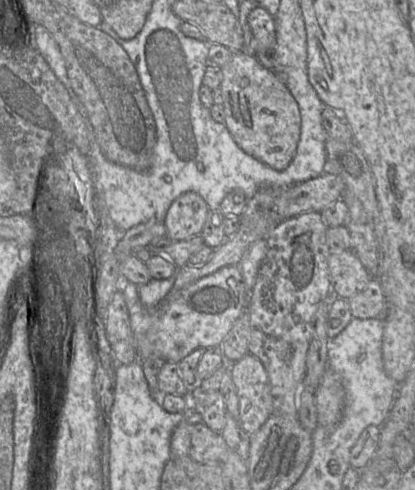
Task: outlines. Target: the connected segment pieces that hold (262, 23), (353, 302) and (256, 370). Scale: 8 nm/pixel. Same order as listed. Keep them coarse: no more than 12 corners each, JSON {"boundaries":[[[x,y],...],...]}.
{"boundaries":[[[263,7],[248,15],[251,52],[273,71],[274,17]],[[377,278],[348,301],[353,318],[385,320]],[[247,353],[231,364],[239,423],[254,434],[274,412],[267,371]]]}

